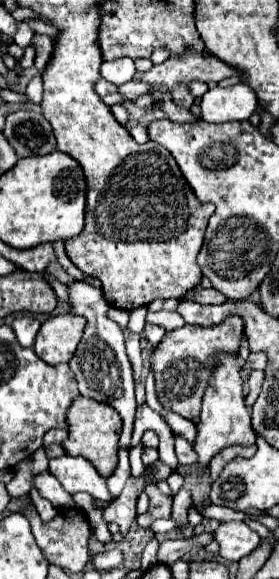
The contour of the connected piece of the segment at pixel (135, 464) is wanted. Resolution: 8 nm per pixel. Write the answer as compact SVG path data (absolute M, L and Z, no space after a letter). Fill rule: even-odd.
M138 444L138 446L134 446L132 450L130 450L130 468L132 468L132 474L130 474L130 478L132 480L140 480L142 476L144 476L144 462L140 460L140 456L142 456L142 444Z

